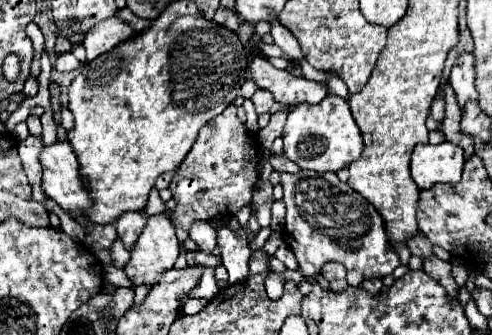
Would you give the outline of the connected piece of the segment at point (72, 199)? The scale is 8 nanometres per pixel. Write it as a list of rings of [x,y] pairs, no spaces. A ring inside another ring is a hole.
[[[56,142],[52,146],[44,146],[40,162],[44,168],[42,182],[46,196],[56,200],[66,214],[74,218],[86,218],[86,212],[92,208],[94,200],[84,190],[80,166],[70,144]]]

